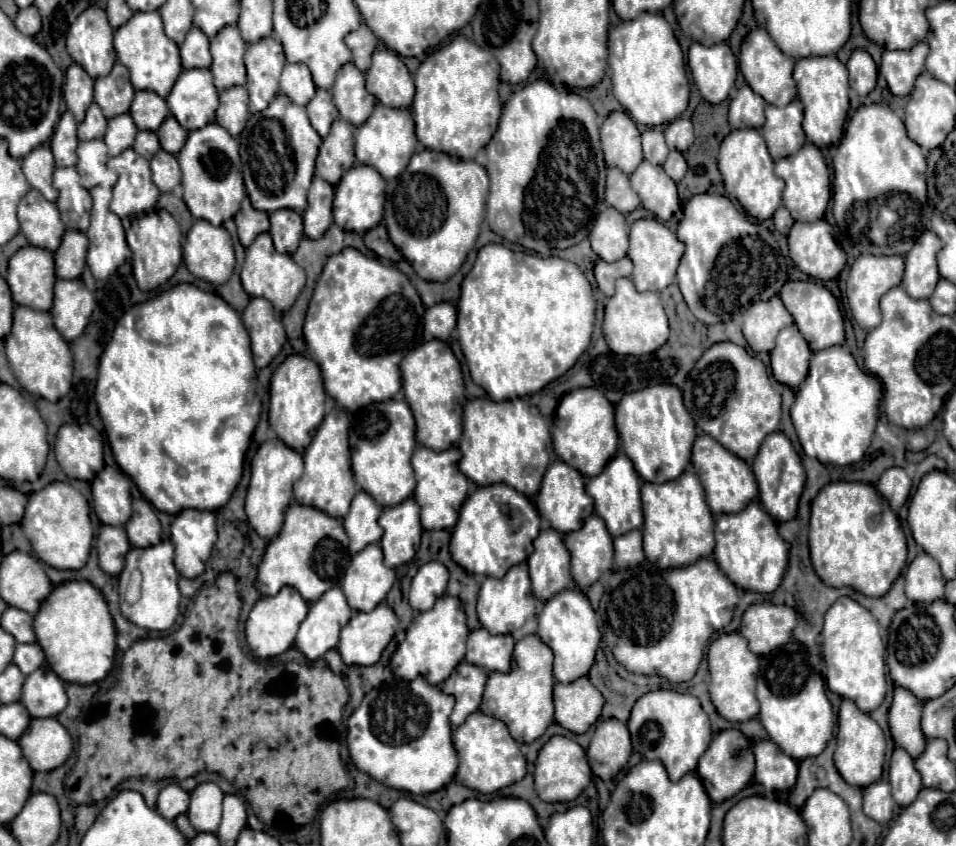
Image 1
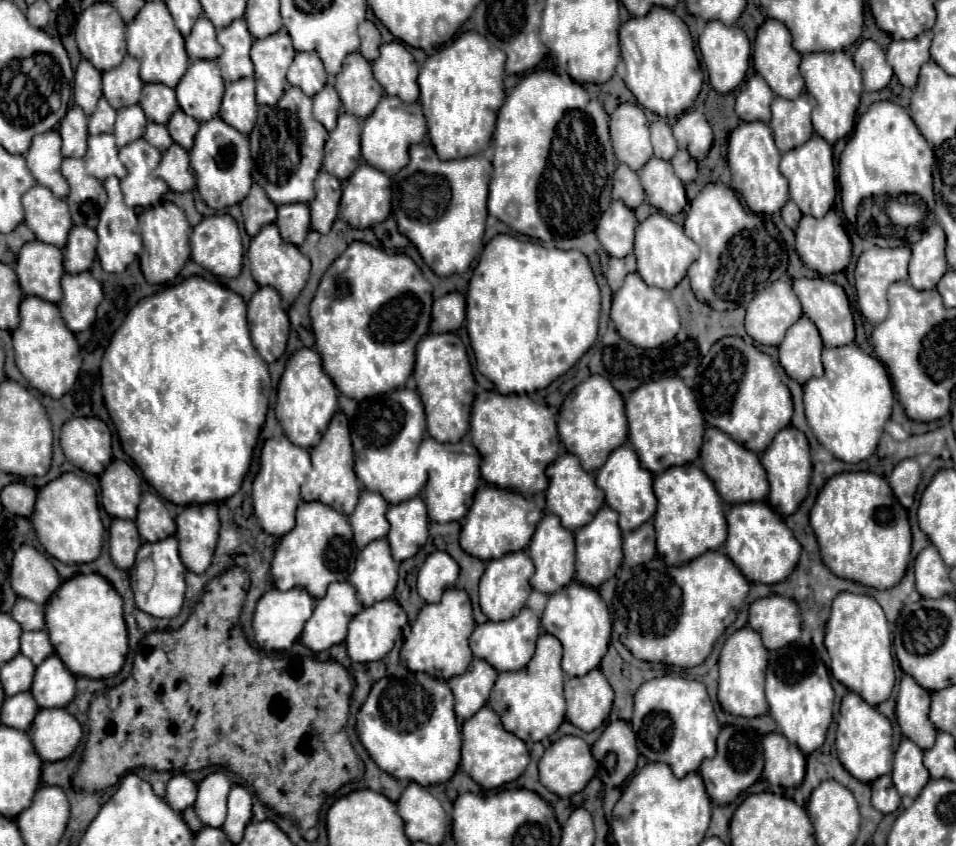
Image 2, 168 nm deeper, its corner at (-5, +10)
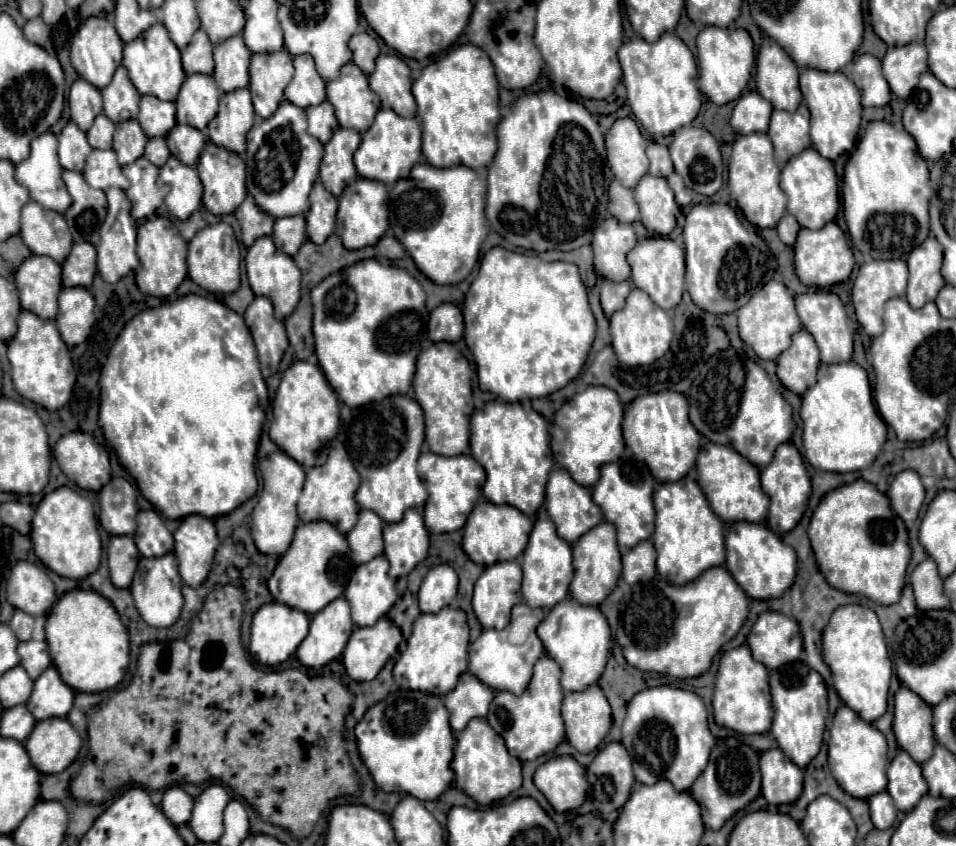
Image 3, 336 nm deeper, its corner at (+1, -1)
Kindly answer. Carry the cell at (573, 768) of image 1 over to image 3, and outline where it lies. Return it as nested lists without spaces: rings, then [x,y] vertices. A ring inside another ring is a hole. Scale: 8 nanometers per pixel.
[[[558,756],[536,770],[534,784],[556,812],[574,810],[586,798],[586,768],[572,756]]]

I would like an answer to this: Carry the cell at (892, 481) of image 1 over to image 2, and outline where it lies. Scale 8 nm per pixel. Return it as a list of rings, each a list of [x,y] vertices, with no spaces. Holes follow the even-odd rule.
[[[904,459],[900,461],[892,475],[888,477],[888,483],[896,495],[896,499],[908,509],[912,503],[914,503],[914,493],[916,493],[916,487],[920,483],[920,467],[914,459]]]

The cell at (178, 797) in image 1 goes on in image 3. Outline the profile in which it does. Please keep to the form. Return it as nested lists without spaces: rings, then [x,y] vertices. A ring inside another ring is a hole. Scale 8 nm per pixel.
[[[172,786],[164,792],[164,800],[162,800],[162,812],[168,816],[170,822],[174,822],[176,826],[180,824],[188,824],[190,816],[192,816],[192,808],[194,808],[194,800],[180,788],[180,786]]]

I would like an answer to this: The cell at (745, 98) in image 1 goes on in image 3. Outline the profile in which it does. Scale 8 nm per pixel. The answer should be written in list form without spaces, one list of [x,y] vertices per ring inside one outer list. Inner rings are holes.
[[[746,92],[738,98],[730,126],[736,134],[748,134],[748,132],[766,132],[770,124],[772,104],[764,100],[758,92]]]

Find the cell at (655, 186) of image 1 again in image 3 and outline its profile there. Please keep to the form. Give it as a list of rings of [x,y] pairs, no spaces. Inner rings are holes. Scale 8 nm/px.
[[[646,174],[634,188],[634,200],[640,206],[640,218],[652,236],[668,236],[674,226],[674,192],[666,178]]]

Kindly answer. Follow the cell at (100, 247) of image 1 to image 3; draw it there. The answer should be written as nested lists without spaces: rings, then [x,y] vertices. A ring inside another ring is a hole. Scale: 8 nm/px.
[[[110,188],[106,192],[108,196],[108,216],[106,222],[100,228],[100,244],[96,246],[98,250],[98,274],[106,282],[118,282],[122,276],[132,272],[138,266],[138,256],[136,256],[136,222],[130,216],[132,202],[126,196],[124,190],[120,188]]]

